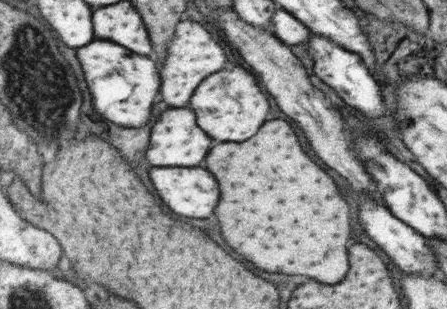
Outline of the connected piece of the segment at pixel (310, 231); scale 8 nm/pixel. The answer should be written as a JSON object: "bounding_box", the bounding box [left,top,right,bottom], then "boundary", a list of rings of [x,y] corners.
{"bounding_box":[206,120,350,284],"boundary":[[[270,120],[270,124],[266,124],[258,136],[254,136],[254,140],[214,146],[210,160],[206,160],[206,170],[218,178],[222,196],[216,208],[216,216],[226,242],[238,254],[268,272],[310,276],[324,284],[338,284],[344,280],[350,270],[350,206],[342,196],[338,196],[340,190],[336,182],[312,158],[306,156],[296,132],[286,120]]]}

